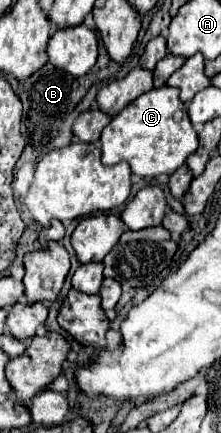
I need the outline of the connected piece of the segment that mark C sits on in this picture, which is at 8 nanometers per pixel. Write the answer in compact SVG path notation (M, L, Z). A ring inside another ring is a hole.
M165 85L141 95L129 103L123 113L113 117L111 125L105 127L101 135L101 163L115 165L123 159L131 165L135 175L153 179L157 175L173 175L173 171L185 165L187 157L195 153L197 147L199 137L189 121L185 103L179 99L179 91Z

